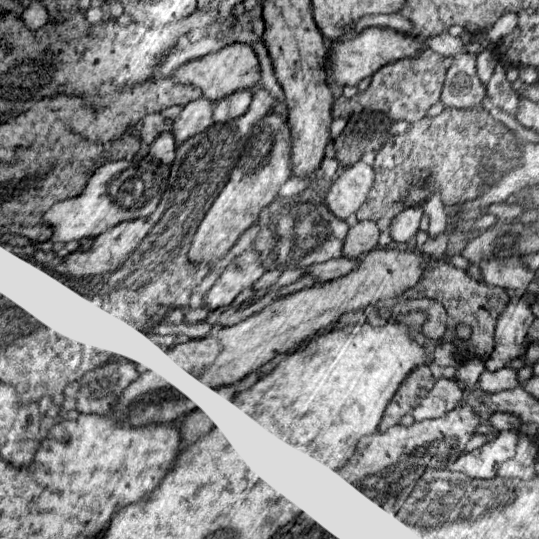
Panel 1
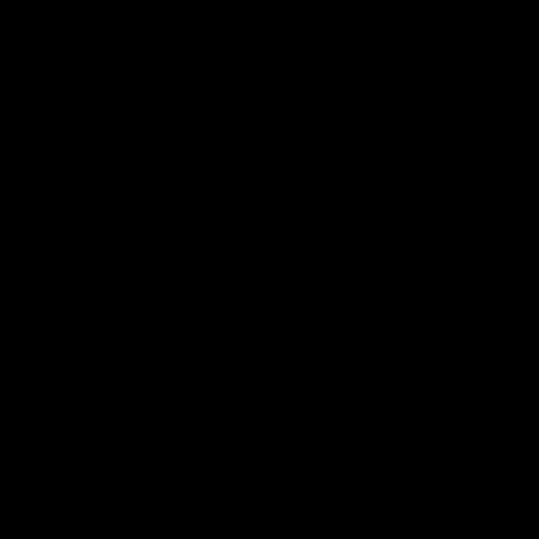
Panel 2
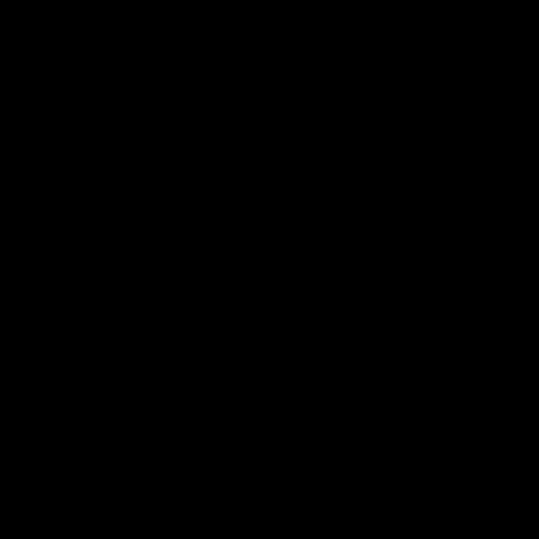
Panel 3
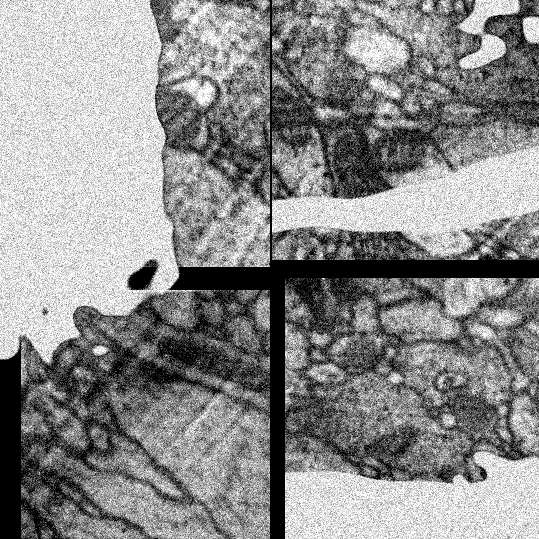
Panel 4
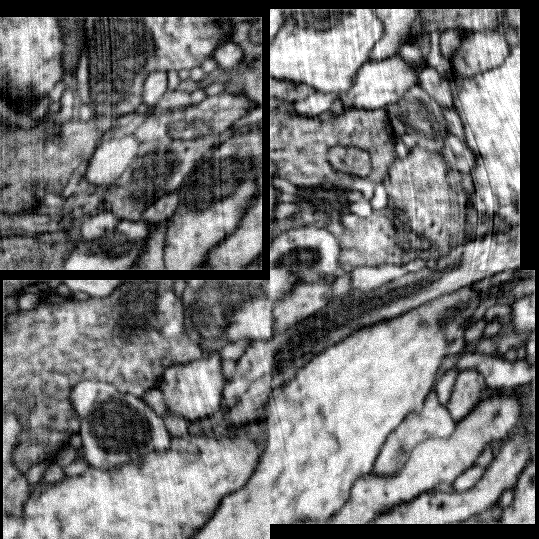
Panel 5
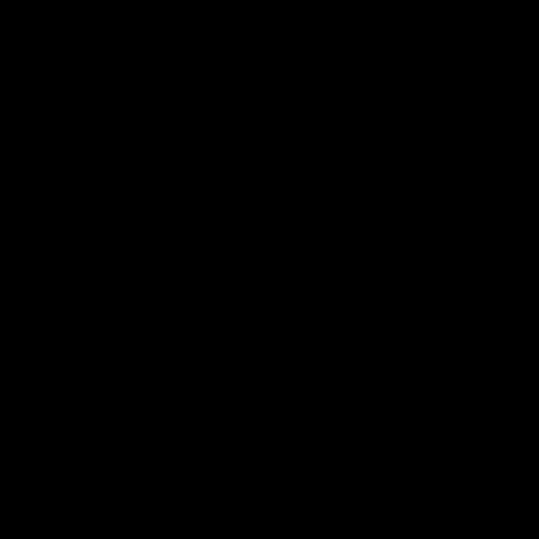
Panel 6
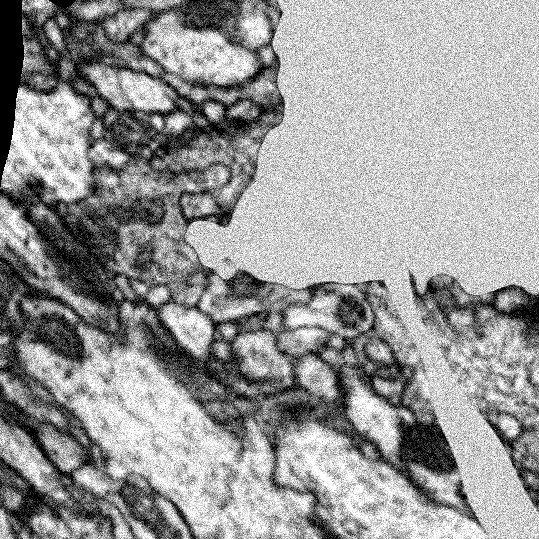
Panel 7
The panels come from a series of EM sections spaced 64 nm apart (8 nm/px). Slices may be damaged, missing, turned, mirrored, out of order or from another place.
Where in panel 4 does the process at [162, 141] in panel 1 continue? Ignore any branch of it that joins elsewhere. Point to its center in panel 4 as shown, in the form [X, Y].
[411, 106]

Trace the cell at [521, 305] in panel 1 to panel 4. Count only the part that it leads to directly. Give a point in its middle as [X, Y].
[60, 419]

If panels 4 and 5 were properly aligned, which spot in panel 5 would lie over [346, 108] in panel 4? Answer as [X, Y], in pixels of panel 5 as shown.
[146, 198]

